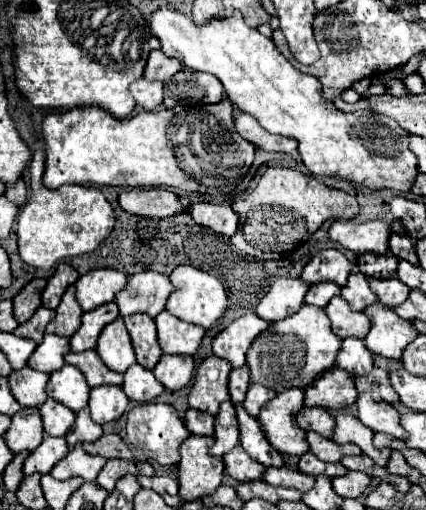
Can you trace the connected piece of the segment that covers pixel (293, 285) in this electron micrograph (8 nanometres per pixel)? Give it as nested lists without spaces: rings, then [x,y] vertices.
[[[278,279],[258,303],[256,315],[268,323],[286,319],[304,305],[306,291],[308,285],[304,285],[302,279]]]

